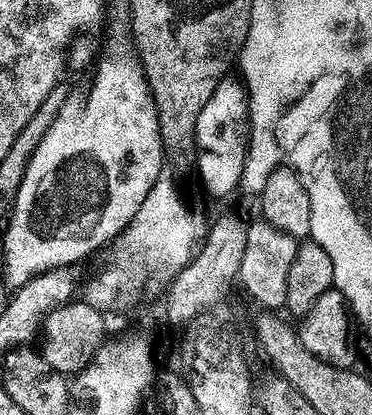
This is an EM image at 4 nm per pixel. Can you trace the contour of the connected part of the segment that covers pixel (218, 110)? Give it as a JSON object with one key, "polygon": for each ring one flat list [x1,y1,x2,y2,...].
{"polygon":[[224,78,213,90,213,98,205,102,201,114,197,114,195,147,197,149,197,173,203,184,215,196,227,196,240,187,239,179,247,157,249,121,247,119,247,90,238,79]]}

